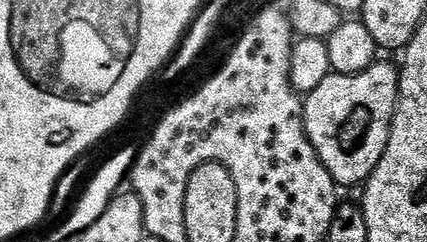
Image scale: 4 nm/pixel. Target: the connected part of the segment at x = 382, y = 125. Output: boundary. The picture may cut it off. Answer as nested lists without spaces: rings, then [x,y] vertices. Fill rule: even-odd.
[[[383,61],[374,62],[371,67],[355,75],[330,74],[316,85],[304,99],[302,120],[306,126],[308,141],[316,149],[324,169],[334,179],[335,184],[343,188],[353,183],[365,184],[370,174],[376,169],[380,157],[384,157],[384,149],[388,145],[390,126],[394,120],[394,110],[398,104],[398,72],[399,68]]]

